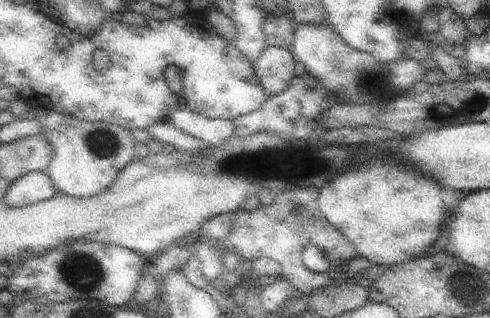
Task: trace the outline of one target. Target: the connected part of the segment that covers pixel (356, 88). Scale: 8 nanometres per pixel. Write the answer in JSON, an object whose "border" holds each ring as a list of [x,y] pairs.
{"border":[[[300,22],[295,26],[290,50],[297,61],[304,64],[306,71],[328,90],[340,96],[342,103],[372,104],[382,106],[388,100],[398,98],[402,92],[410,91],[416,82],[423,82],[426,69],[422,62],[400,58],[400,62],[384,64],[376,56],[368,56],[344,42],[332,24],[310,24]]]}

